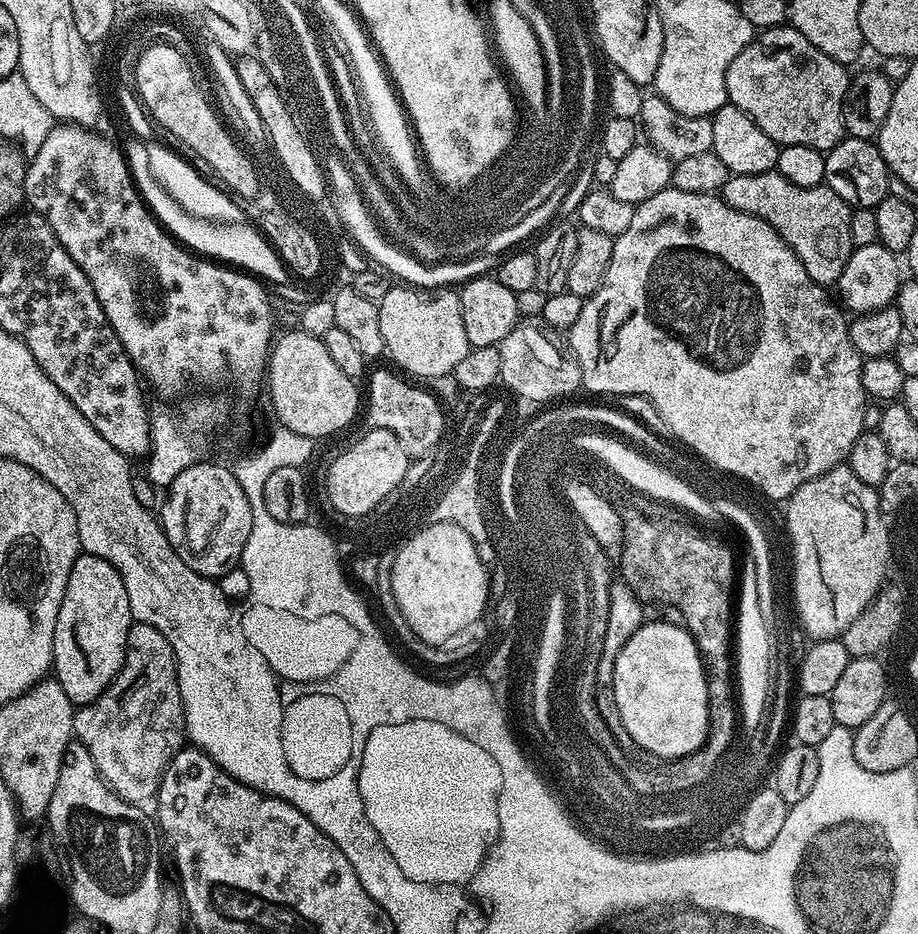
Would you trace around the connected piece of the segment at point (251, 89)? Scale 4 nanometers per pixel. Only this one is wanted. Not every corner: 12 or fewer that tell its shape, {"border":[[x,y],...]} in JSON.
{"border":[[235,57],[239,81],[265,127],[283,175],[296,176],[320,201],[326,177],[268,72]]}

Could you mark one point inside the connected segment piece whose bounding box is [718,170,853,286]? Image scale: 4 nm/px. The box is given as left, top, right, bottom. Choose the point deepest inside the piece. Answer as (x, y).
(812, 219)

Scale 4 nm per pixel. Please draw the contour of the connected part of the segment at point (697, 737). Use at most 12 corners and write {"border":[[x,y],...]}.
{"border":[[641,624],[613,694],[631,743],[675,762],[708,740],[687,628]]}

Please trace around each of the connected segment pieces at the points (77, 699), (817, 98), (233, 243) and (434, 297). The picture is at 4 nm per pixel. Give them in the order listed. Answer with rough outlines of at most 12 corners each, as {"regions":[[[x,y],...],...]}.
{"regions":[[[77,556],[51,667],[73,705],[124,664],[133,623],[122,574]],[[797,28],[763,29],[728,103],[777,146],[845,139],[850,72]],[[145,141],[123,145],[140,197],[193,253],[269,285],[290,272],[255,227],[191,216],[152,176]],[[392,286],[384,350],[428,380],[470,351],[455,291]]]}

